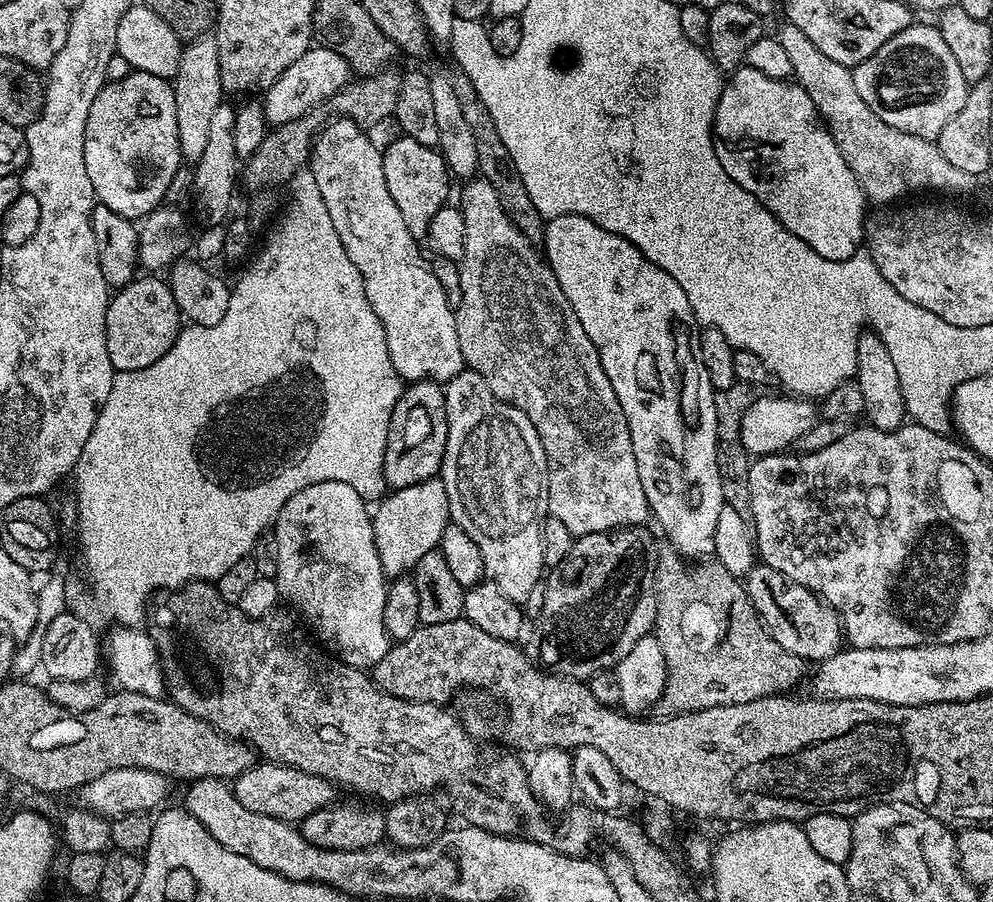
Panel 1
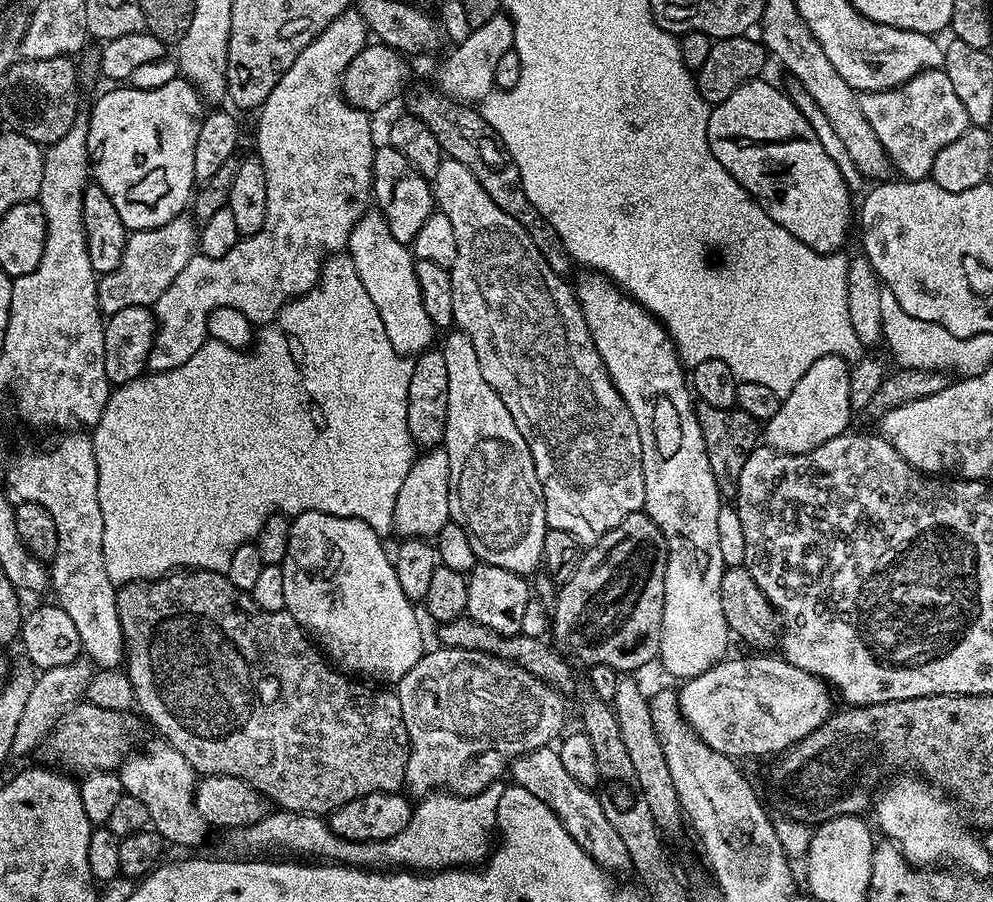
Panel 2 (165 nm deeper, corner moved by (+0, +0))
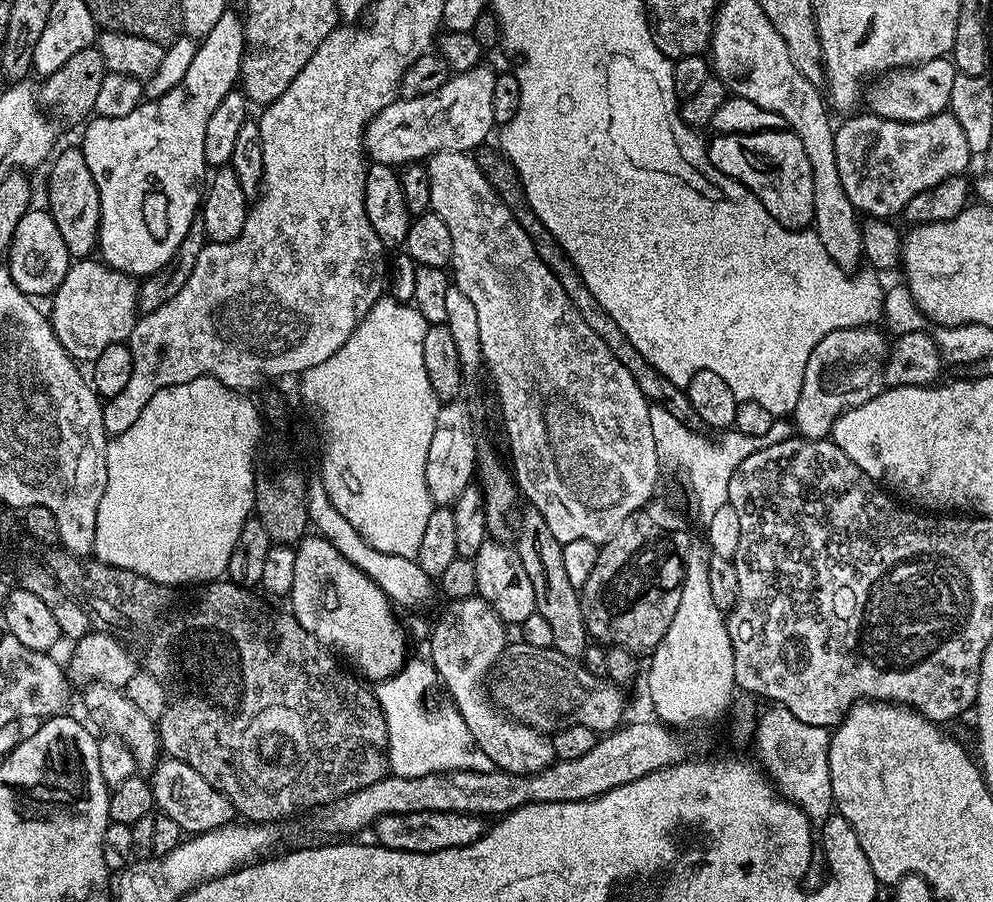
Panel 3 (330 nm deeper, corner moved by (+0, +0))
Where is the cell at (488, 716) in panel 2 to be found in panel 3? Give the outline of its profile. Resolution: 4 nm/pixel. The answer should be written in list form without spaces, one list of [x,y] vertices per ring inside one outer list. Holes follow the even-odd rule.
[[[523,642],[509,643],[490,676],[492,703],[499,711],[526,726],[545,734],[562,730],[566,726],[590,726],[597,734],[607,734],[621,727],[624,716],[624,696],[621,685],[613,684],[603,676],[590,674],[579,659],[562,654],[554,647],[539,648]]]

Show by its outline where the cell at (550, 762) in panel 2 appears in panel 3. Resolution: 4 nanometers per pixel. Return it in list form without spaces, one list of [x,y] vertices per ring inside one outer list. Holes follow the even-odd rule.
[[[478,595],[453,600],[447,606],[449,608],[441,614],[440,621],[431,625],[426,647],[432,655],[430,664],[436,670],[439,683],[448,687],[451,703],[462,714],[470,734],[474,734],[474,742],[482,746],[493,769],[501,772],[526,774],[550,766],[556,759],[551,739],[499,711],[485,684],[510,643],[504,619]]]

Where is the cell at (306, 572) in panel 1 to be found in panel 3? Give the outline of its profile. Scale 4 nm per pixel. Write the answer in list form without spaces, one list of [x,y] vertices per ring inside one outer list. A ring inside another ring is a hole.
[[[307,535],[295,551],[294,577],[288,601],[292,604],[290,611],[299,625],[318,638],[320,644],[329,651],[339,657],[344,656],[361,677],[366,676],[371,682],[388,680],[394,673],[400,672],[408,658],[405,655],[408,638],[399,619],[395,618],[393,605],[384,591],[358,567],[346,560],[324,537]]]

